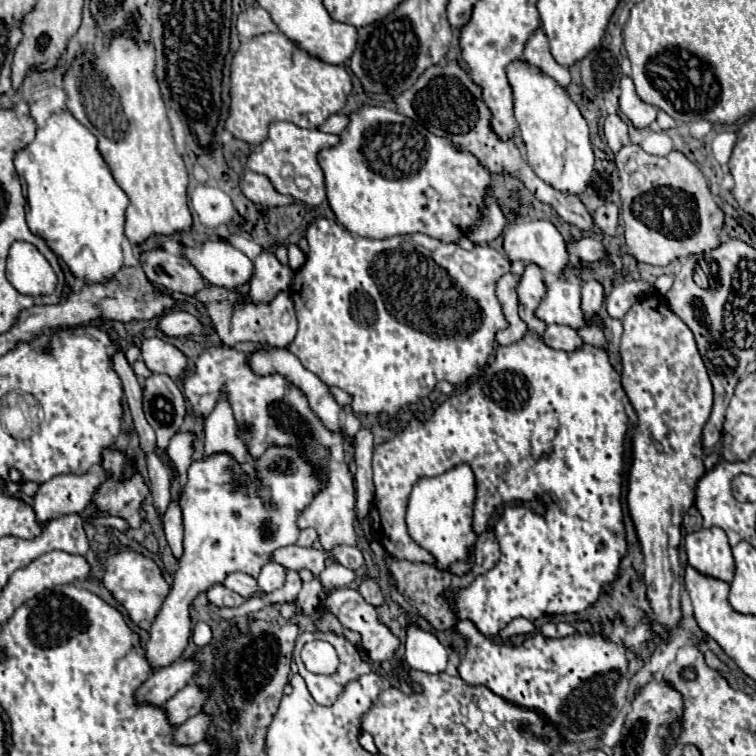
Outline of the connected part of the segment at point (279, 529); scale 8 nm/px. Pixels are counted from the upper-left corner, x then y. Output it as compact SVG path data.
M269 447L255 463L255 473L261 477L263 485L271 487L275 507L265 507L261 503L255 493L255 483L249 487L239 485L237 479L241 469L229 455L211 455L209 459L191 463L187 471L189 481L181 495L185 527L183 555L179 559L173 587L151 625L149 641L145 643L145 659L153 671L171 665L187 649L193 627L189 617L189 605L193 599L213 585L223 583L223 579L233 571L257 577L275 549L297 541L297 517L323 487L317 475L313 475L313 467L289 447Z

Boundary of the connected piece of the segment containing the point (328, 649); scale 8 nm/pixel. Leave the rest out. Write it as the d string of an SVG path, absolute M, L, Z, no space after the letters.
M325 641L307 643L301 651L301 659L311 673L335 673L339 661L335 659L333 645Z

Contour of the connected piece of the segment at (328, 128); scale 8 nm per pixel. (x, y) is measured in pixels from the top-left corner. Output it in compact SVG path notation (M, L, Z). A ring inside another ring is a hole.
M331 115L319 129L325 131L325 133L333 133L333 135L339 135L343 131L343 127L347 125L347 117L345 115Z

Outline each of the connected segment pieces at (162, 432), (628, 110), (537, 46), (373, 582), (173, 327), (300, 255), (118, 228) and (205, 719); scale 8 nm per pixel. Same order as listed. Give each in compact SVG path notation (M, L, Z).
M153 373L143 379L143 411L157 435L157 449L167 455L171 437L179 431L187 407L179 385L169 375Z
M631 77L621 79L619 107L621 107L623 115L627 115L633 121L635 127L649 127L657 117L657 109L645 101L641 101L641 97L637 97Z
M541 27L535 29L535 33L529 37L529 41L525 43L525 51L523 51L523 59L535 67L539 67L543 73L551 75L561 87L567 87L571 83L571 75L567 71L567 67L561 67L553 55L549 53L549 45L547 45L547 35L543 33Z
M367 577L367 579L359 585L359 593L361 593L361 597L363 597L369 605L373 605L373 607L381 607L381 605L385 603L385 595L383 595L383 591L381 591L381 587L379 587L379 581L377 581L375 577Z
M169 311L159 317L159 331L167 337L181 337L181 335L205 335L211 333L213 327L203 327L193 315L185 311Z
M289 245L289 267L297 271L305 263L305 253L299 249L299 245Z
M69 109L53 113L35 139L15 155L15 169L27 191L27 225L43 237L85 283L113 277L123 267L123 225L129 197L117 185L109 165L97 149L97 137L81 125Z
M197 713L187 723L179 725L173 733L173 739L177 745L195 745L205 737L205 731L211 723L211 717L205 713Z

